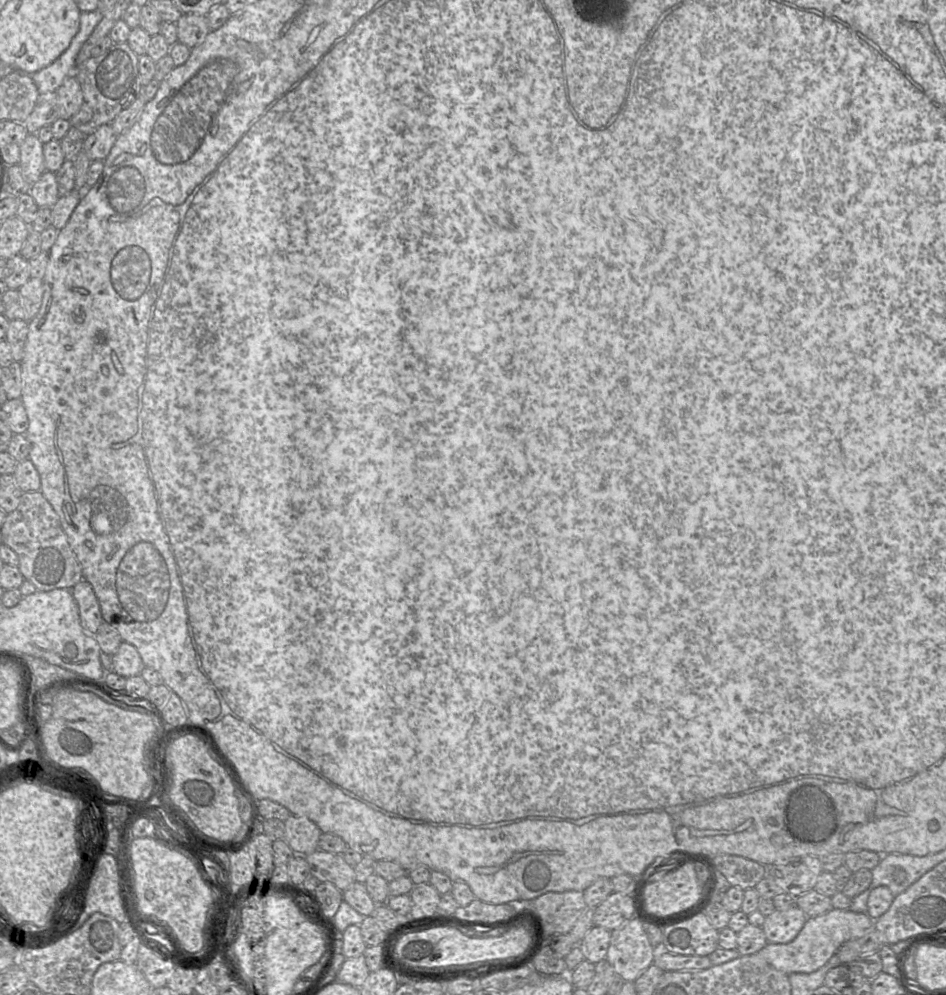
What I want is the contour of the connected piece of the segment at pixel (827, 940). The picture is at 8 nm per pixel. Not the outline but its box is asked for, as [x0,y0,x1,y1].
[758,908,875,975]

